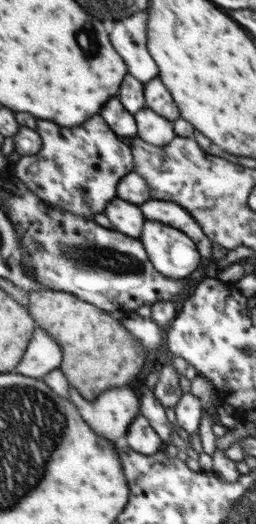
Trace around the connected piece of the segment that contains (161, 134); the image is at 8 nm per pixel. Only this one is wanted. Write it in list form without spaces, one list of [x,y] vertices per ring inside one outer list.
[[[148,108],[136,111],[133,115],[137,124],[137,136],[152,146],[166,146],[177,136],[173,121],[158,116]]]

